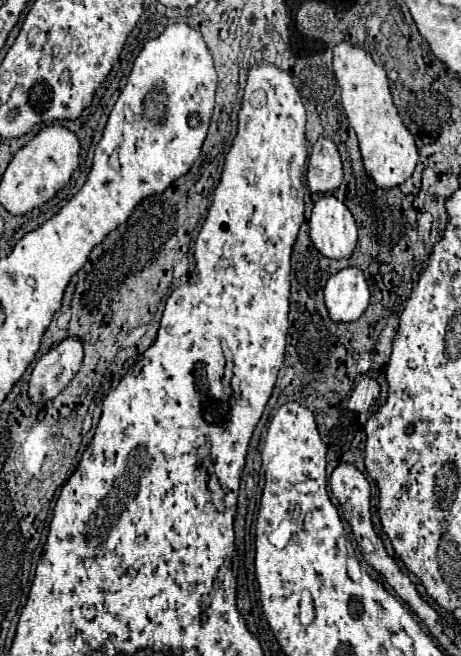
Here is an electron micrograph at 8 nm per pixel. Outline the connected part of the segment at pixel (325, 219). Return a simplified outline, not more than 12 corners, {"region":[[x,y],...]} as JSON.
{"region":[[339,199],[313,205],[309,237],[321,255],[349,259],[357,225]]}

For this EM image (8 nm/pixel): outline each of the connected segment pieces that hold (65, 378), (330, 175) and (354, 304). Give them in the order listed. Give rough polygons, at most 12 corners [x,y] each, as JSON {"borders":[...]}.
{"borders":[[[69,337],[31,373],[29,397],[45,403],[79,371],[83,345]],[[313,143],[307,185],[327,193],[341,185],[343,167],[335,143]],[[345,267],[325,285],[333,321],[357,321],[369,305],[361,269]]]}

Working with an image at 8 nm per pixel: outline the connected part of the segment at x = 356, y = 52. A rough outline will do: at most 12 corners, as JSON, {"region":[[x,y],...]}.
{"region":[[335,45],[341,107],[379,187],[405,183],[415,137],[385,69],[363,47]]}

